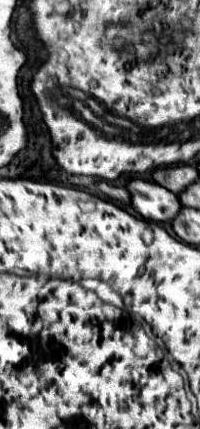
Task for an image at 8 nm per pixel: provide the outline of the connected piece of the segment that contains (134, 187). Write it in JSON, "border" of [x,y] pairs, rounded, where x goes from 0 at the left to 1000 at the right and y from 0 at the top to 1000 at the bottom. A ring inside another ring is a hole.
{"border":[[[660,417],[630,436],[660,450],[660,483],[680,487],[690,501],[710,501],[740,515],[840,520],[910,487],[890,455],[820,441],[810,431],[790,431],[770,422]]]}

